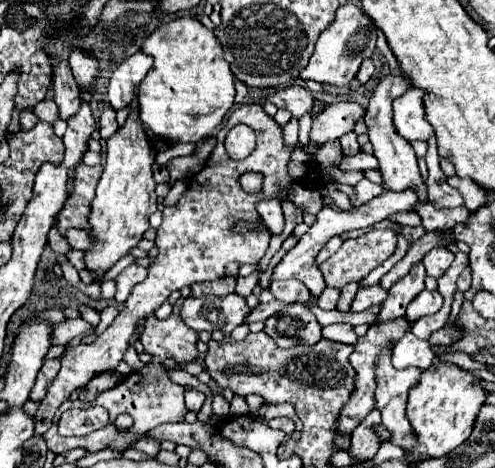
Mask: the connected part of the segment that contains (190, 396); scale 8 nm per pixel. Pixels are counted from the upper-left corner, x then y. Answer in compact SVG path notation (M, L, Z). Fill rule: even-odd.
M196 389L186 391L186 407L188 407L190 411L200 411L200 407L204 405L204 401L206 401L206 395L204 395L204 393L200 393L200 391L196 391Z

